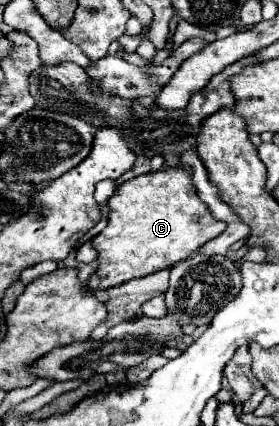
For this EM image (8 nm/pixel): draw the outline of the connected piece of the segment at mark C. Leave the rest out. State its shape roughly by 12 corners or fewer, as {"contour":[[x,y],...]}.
{"contour":[[190,168],[126,180],[92,238],[106,290],[224,232]]}

